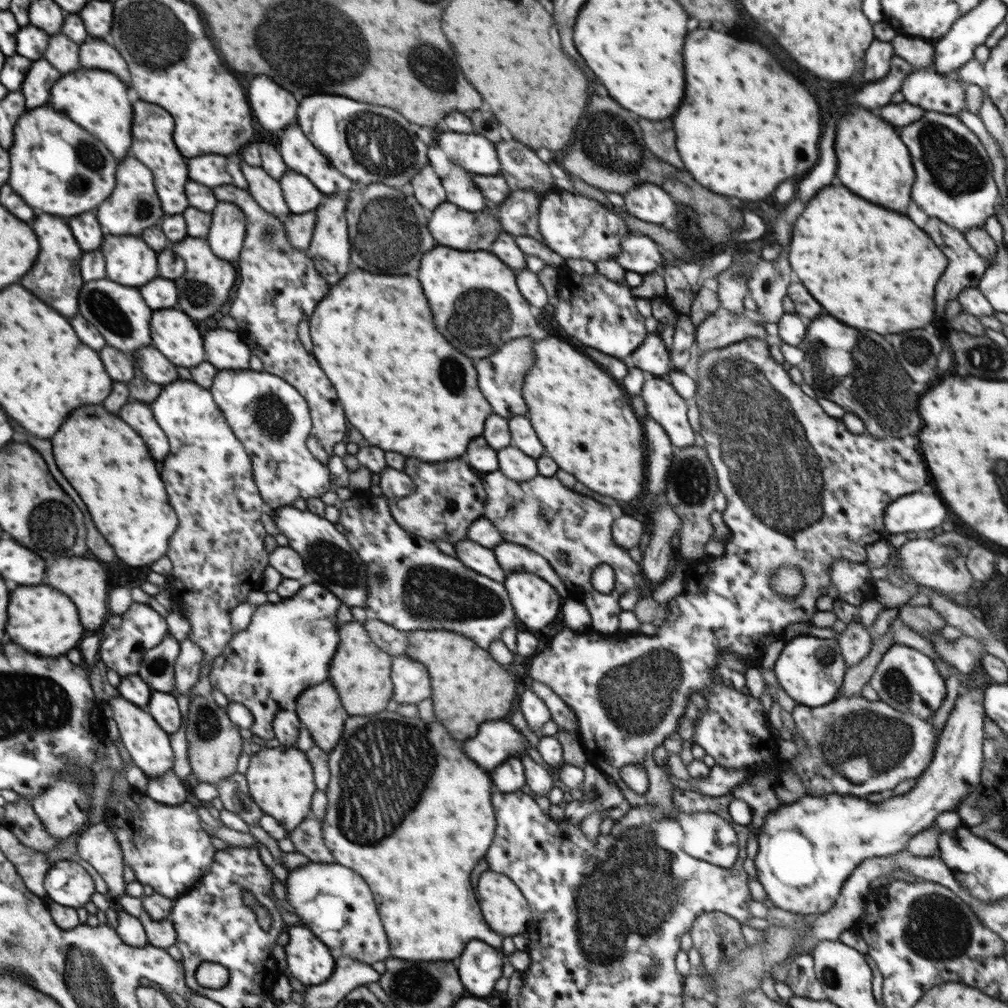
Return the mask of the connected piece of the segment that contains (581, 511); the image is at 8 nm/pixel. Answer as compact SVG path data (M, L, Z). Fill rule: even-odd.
M498 470L481 473L481 480L486 489L486 504L484 504L485 509L482 516L490 519L492 524L498 528L498 531L502 533L502 540L534 550L552 565L554 571L568 587L568 598L582 601L588 607L592 631L601 634L617 634L620 631L619 614L622 612L618 600L628 590L634 590L644 576L641 567L629 556L628 550L622 549L614 542L611 526L616 512L610 512L608 506L604 506L592 498L572 492L555 476L548 478L539 474L533 479L518 482L518 480L510 480ZM600 564L610 565L615 574L614 589L608 594L599 593L592 586L592 570L598 568Z

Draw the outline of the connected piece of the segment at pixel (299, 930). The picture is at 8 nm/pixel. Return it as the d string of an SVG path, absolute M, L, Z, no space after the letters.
M292 925L286 931L289 936L288 943L285 945L286 962L292 976L306 986L324 983L336 968L336 957L331 954L330 948L305 926Z

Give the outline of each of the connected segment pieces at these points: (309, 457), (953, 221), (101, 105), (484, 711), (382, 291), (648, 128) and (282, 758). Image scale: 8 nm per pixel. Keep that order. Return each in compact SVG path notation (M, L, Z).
M252 369L220 370L211 386L215 404L239 437L246 452L256 456L256 486L270 510L290 506L296 498L320 498L332 489L332 474L306 446L312 418L304 397L279 376Z
M924 111L920 119L903 125L900 140L908 146L916 170L912 200L928 214L966 234L972 227L984 227L1000 202L1000 190L993 178L994 166L978 136L958 117Z
M80 66L70 74L61 75L52 86L48 104L76 120L84 130L92 132L92 136L112 152L112 156L132 156L132 92L128 92L128 86L124 86L112 72Z
M408 631L407 634L405 655L426 666L435 716L450 736L468 740L476 735L482 723L502 719L510 712L516 694L514 676L496 664L488 649L450 631Z
M350 270L350 274L346 276L330 288L330 292L324 296L324 300L316 306L315 311L310 317L310 334L312 334L312 342L314 342L314 356L320 362L320 368L326 372L326 376L330 378L334 390L338 392L338 398L344 406L346 418L348 422L372 444L378 446L382 450L392 450L392 452L400 452L404 456L414 456L422 462L440 462L440 460L452 460L452 456L460 456L466 452L468 444L472 438L482 434L484 422L486 418L493 413L488 400L480 394L478 390L478 382L476 382L476 370L470 362L470 358L466 358L464 354L456 352L456 348L452 348L444 336L440 336L432 324L432 314L426 302L426 296L422 294L420 282L416 278L410 276L376 276L364 270Z
M640 118L638 120L640 128L642 128L642 134L644 134L644 144L662 160L666 160L668 164L676 166L676 168L684 168L678 152L676 152L676 146L674 146L674 130L672 130L672 122L670 120L658 120L658 122L652 122L652 120L644 120Z
M284 745L278 748L264 747L264 750L250 758L250 767L245 778L251 798L264 814L276 818L287 833L310 816L311 802L317 787L312 776L312 766L302 750Z

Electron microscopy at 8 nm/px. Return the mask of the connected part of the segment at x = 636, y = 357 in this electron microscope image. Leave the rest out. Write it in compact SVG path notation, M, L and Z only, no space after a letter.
M649 334L644 343L624 361L628 367L640 368L648 377L663 378L672 369L670 351L666 349L662 338L654 334Z

